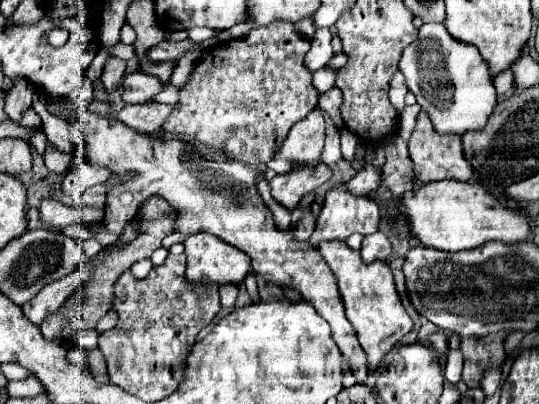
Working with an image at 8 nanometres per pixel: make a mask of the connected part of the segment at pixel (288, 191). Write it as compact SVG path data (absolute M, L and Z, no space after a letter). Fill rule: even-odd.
M319 163L317 167L307 167L307 169L303 167L285 175L275 175L269 181L269 187L273 199L279 205L283 205L287 211L293 211L303 195L315 191L319 185L329 181L329 177L331 177L331 169Z

